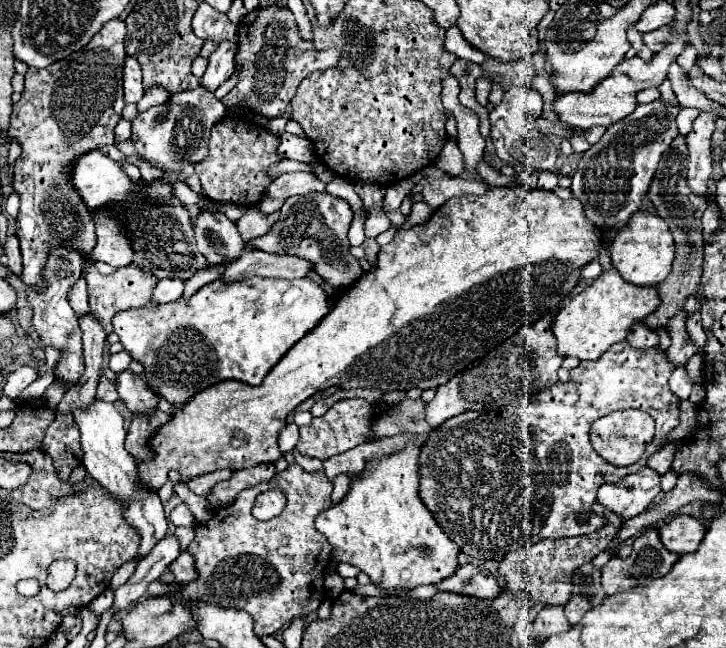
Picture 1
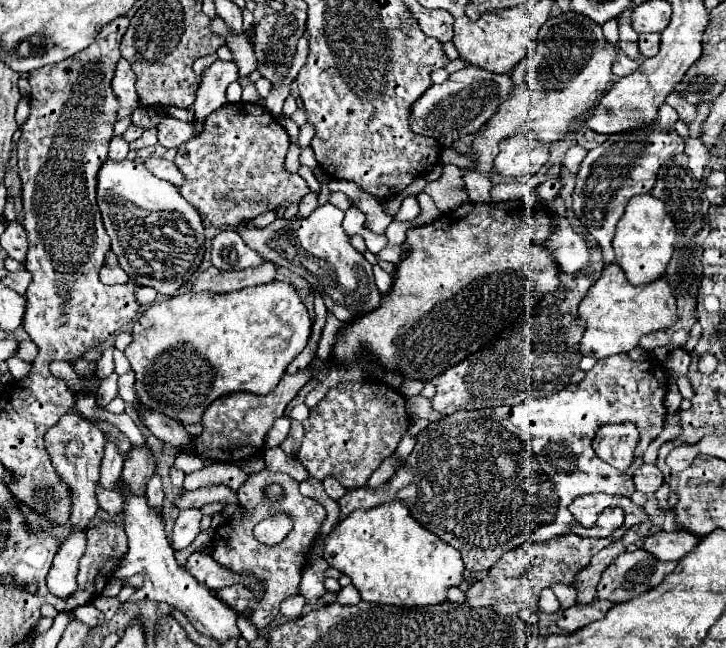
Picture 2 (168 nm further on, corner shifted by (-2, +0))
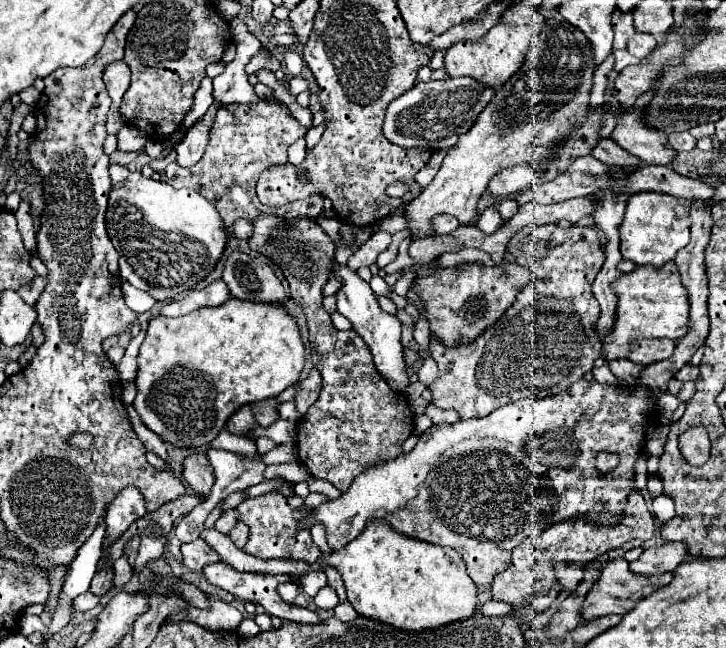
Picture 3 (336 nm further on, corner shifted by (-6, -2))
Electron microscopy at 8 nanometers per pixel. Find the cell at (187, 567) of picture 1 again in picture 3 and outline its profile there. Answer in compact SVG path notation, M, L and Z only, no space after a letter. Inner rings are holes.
M216 562L216 564L208 564L204 570L204 578L208 582L212 582L214 586L230 592L232 596L244 600L244 602L254 602L254 604L260 604L270 616L276 616L276 618L284 618L284 620L290 620L290 622L300 622L300 624L320 624L324 622L318 614L314 614L312 610L308 608L302 608L302 606L296 606L296 604L288 604L284 602L278 592L276 592L276 586L286 582L286 576L272 576L272 574L254 574L254 572L236 572L232 566L228 564L222 564L222 562Z

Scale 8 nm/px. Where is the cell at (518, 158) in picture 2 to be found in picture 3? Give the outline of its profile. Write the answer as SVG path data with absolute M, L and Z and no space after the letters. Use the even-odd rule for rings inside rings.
M516 164L516 166L506 168L500 174L496 174L488 184L488 192L492 198L502 200L502 198L514 196L518 192L524 192L538 182L540 182L538 172L534 172L528 164Z

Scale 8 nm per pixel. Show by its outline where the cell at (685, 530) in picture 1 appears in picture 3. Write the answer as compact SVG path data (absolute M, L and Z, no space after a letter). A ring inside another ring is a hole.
M662 542L656 546L650 546L642 552L642 556L634 562L630 562L630 570L642 576L654 576L672 572L678 564L688 560L686 546L682 542Z

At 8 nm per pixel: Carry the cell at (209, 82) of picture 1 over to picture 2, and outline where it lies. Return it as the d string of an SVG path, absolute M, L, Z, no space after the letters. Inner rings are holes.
M216 60L210 68L202 72L202 82L198 86L198 96L194 102L194 116L202 124L204 118L226 104L226 88L230 82L238 80L238 68L234 62Z

